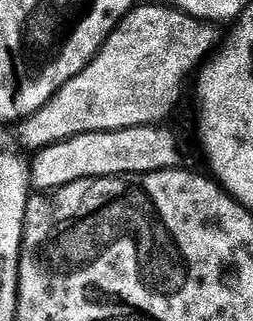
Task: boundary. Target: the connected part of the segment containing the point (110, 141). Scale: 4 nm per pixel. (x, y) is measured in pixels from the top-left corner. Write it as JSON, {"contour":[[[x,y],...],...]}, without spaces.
{"contour":[[[167,125],[130,127],[120,131],[85,133],[67,139],[64,143],[44,147],[30,160],[29,166],[32,188],[36,192],[46,193],[82,179],[103,179],[107,175],[147,175],[150,171],[174,171],[184,166],[183,147]]]}

